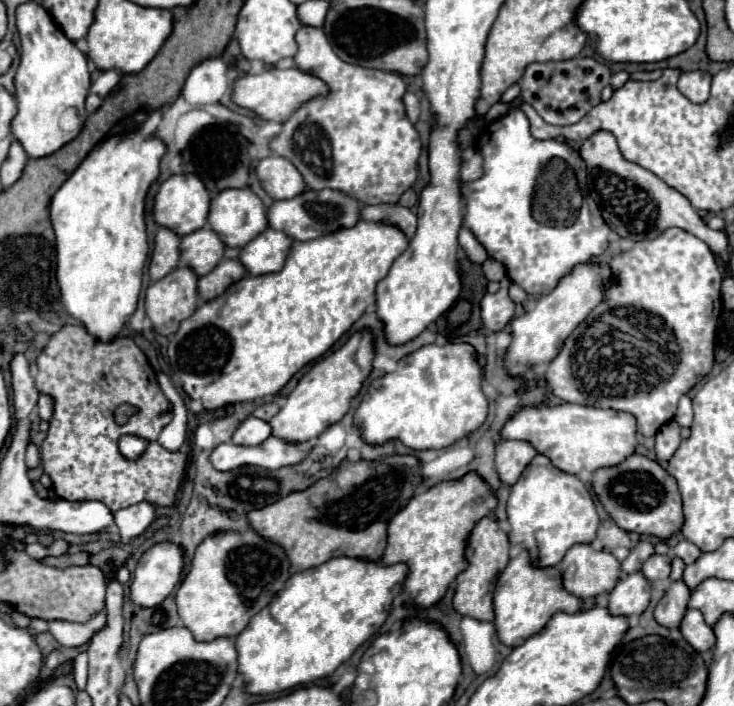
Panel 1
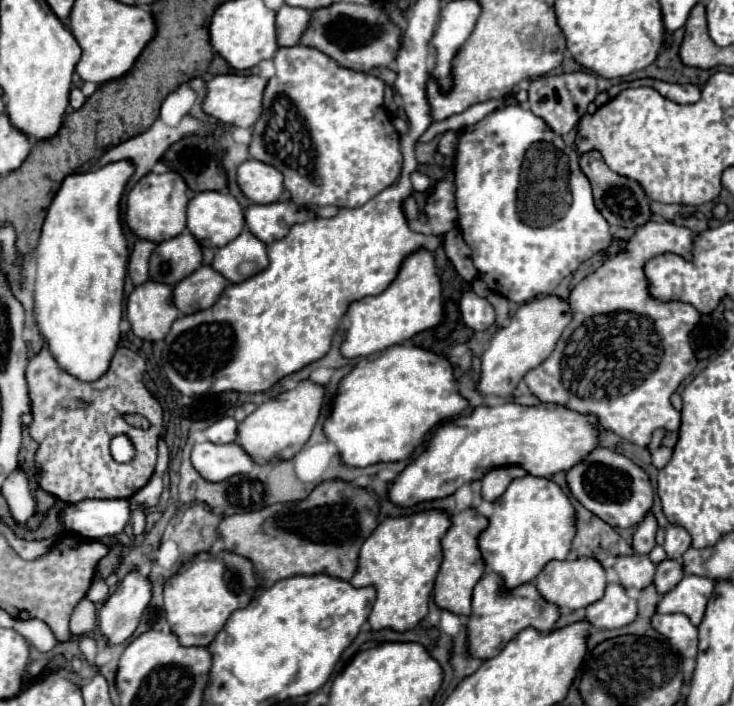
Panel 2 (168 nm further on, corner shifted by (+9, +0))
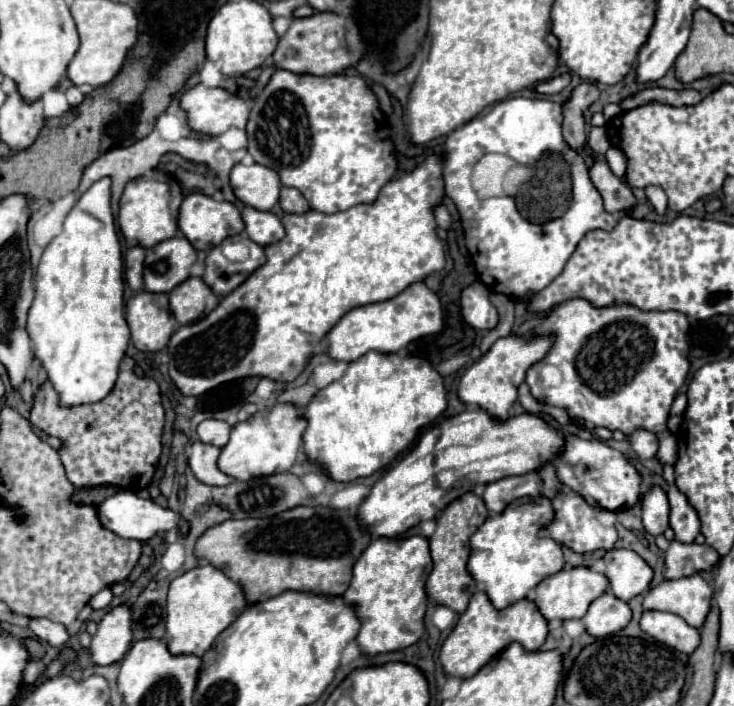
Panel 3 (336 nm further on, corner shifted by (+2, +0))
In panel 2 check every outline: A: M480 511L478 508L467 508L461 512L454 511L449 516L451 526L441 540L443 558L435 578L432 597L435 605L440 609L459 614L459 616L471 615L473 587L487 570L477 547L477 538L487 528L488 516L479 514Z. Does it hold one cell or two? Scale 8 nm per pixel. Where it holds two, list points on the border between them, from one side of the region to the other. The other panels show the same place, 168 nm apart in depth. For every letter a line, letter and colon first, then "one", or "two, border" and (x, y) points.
A: one

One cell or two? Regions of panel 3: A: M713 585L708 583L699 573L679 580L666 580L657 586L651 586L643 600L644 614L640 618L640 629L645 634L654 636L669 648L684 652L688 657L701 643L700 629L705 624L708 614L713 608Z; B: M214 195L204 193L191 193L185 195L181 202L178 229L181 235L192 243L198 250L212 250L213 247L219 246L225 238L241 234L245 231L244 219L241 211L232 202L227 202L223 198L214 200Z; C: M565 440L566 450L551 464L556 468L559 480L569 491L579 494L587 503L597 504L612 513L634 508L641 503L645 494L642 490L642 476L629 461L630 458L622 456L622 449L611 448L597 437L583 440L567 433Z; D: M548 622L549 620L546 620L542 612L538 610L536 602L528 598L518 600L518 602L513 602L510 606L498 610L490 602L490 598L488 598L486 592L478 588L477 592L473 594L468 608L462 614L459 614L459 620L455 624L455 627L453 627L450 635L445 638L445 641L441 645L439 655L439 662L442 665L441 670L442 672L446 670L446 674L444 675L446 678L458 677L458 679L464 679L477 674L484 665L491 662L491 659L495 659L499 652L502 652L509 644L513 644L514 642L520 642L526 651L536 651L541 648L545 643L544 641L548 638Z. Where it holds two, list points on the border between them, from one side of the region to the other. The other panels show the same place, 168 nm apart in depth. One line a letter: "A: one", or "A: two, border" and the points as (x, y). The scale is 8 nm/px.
A: two, border (645, 611), (660, 610), (677, 613), (699, 629)
B: one
C: one
D: one

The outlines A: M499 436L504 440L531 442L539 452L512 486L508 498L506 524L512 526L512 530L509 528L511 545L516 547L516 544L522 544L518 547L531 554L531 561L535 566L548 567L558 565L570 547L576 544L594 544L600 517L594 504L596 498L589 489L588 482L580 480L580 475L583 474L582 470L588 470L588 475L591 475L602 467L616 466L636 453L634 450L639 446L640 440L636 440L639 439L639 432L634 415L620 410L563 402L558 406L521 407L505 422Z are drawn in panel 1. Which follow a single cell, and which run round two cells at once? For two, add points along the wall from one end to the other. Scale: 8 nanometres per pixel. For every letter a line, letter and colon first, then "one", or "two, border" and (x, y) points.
A: two, border (538, 453), (546, 456), (553, 465), (564, 472), (579, 475)

